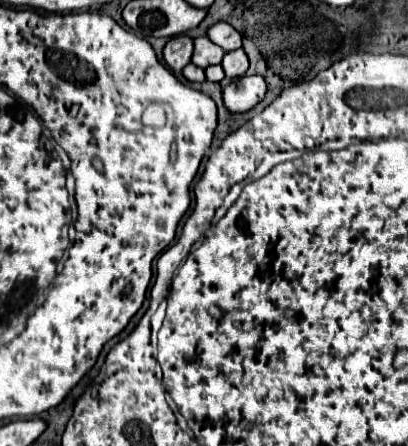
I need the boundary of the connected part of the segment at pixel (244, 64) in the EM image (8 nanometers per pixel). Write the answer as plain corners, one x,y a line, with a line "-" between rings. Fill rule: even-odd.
238,48
234,52
224,54
222,68
224,68
224,72
226,72
228,78
240,78
240,76
244,76
246,70
248,70
248,56
246,56
246,52
242,48

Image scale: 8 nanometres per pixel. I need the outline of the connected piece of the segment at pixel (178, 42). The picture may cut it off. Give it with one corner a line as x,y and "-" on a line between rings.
174,36
166,42
164,46
164,62
174,70
182,72
182,68
190,62
192,58
192,38
190,36

